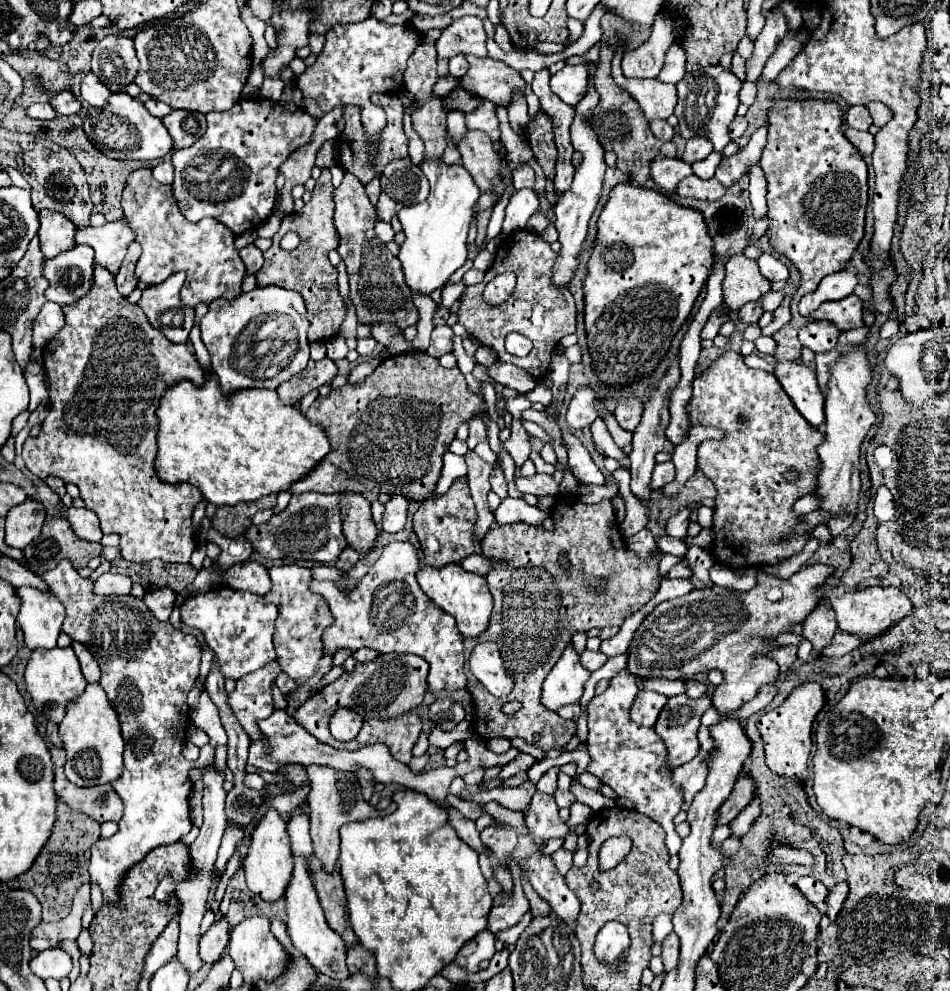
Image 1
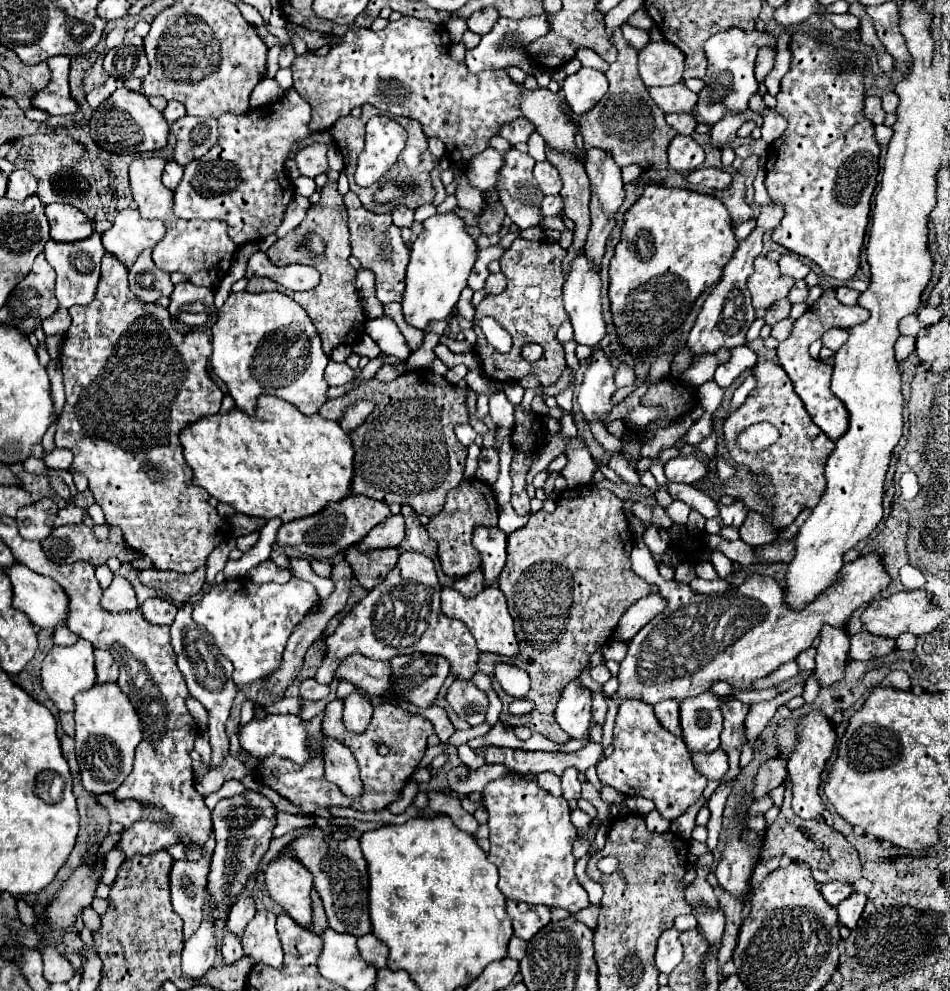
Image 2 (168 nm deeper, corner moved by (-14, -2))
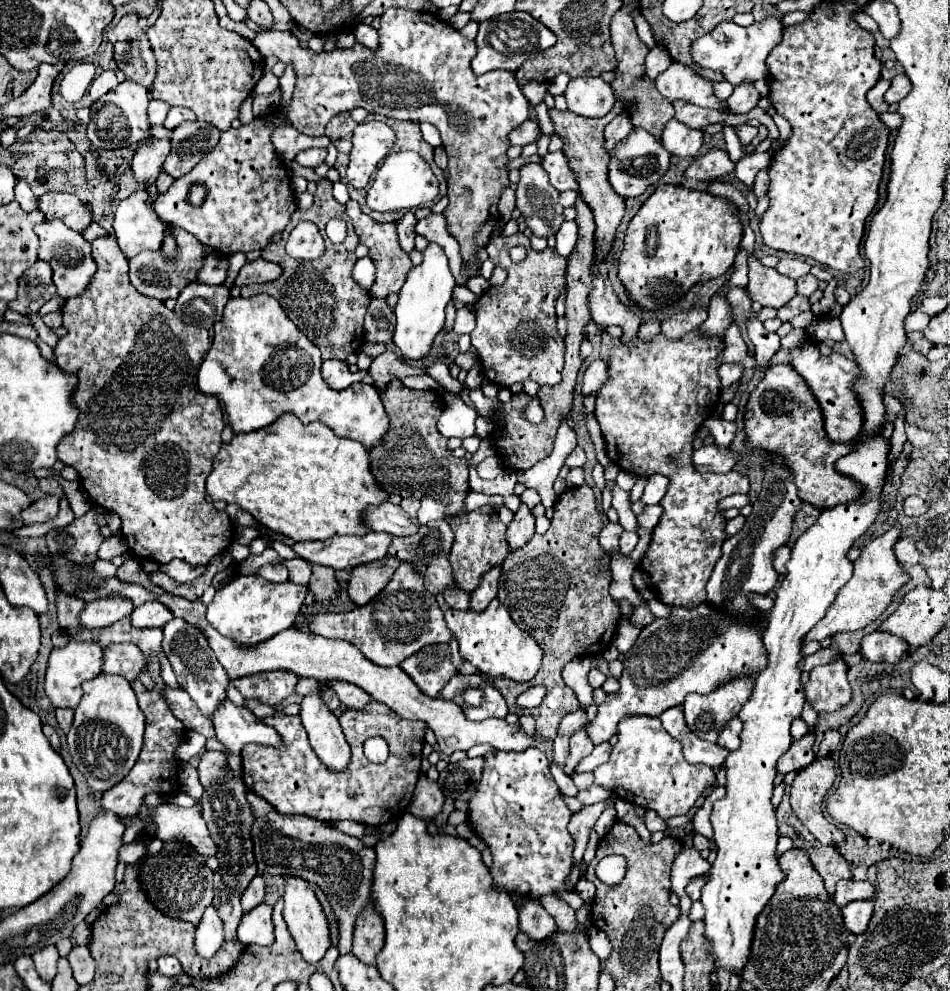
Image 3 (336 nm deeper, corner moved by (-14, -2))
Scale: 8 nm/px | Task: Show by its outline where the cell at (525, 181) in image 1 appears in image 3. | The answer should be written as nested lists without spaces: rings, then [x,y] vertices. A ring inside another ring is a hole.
[[[554,151],[548,153],[544,157],[542,163],[544,171],[550,175],[550,183],[558,189],[558,191],[568,191],[568,189],[578,189],[578,177],[572,171],[568,157],[564,151]]]

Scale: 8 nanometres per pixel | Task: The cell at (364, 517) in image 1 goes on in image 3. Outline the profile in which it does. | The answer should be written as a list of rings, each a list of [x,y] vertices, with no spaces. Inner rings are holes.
[[[386,557],[384,561],[374,561],[368,565],[354,567],[348,581],[350,599],[358,607],[372,601],[388,585],[388,579],[392,579],[398,565],[400,565],[398,559]]]

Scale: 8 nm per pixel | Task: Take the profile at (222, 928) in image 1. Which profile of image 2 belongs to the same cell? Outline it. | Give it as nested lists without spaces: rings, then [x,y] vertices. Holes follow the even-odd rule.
[[[252,897],[250,899],[238,899],[232,905],[230,915],[228,915],[228,925],[226,925],[228,931],[232,935],[236,935],[238,939],[242,939],[242,933],[244,933],[246,925],[254,919],[254,913],[256,913],[256,909],[254,909],[254,899]]]

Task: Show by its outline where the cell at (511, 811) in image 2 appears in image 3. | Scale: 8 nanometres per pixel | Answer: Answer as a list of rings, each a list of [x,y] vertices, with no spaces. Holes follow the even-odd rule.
[[[526,749],[524,753],[490,751],[484,755],[478,791],[468,799],[468,825],[492,851],[494,865],[490,873],[496,885],[526,899],[552,893],[578,911],[584,903],[580,895],[564,891],[574,849],[574,839],[566,829],[572,813],[550,775],[548,763],[540,749]]]

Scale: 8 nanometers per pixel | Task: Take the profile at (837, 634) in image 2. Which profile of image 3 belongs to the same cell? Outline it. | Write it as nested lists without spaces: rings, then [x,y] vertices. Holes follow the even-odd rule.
[[[842,657],[828,667],[816,667],[804,685],[804,695],[816,713],[832,713],[844,707],[850,701],[850,685]]]

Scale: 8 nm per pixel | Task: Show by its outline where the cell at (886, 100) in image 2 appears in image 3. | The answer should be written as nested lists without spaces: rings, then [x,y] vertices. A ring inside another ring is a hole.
[[[900,73],[900,75],[896,75],[896,77],[892,79],[890,89],[886,91],[886,101],[888,101],[888,103],[898,103],[898,101],[902,101],[902,99],[908,95],[910,89],[912,89],[910,79],[908,79],[904,73]]]

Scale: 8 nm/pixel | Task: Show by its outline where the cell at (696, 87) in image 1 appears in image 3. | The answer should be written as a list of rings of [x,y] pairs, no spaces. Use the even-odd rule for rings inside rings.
[[[766,17],[750,27],[738,27],[736,23],[720,23],[712,33],[696,39],[692,45],[692,57],[702,67],[710,67],[714,71],[722,71],[728,83],[744,83],[744,79],[766,79],[766,57],[768,53],[782,41],[784,25],[778,17]]]

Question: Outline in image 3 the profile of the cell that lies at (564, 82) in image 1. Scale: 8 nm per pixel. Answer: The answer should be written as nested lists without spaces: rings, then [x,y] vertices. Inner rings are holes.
[[[600,77],[570,79],[564,97],[568,101],[568,111],[580,117],[604,117],[616,101],[610,83]]]

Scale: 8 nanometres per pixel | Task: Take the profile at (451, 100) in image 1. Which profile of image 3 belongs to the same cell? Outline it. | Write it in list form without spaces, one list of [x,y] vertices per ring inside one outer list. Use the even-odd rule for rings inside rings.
[[[390,7],[390,9],[384,11],[382,17],[380,17],[378,35],[380,35],[380,43],[378,43],[376,49],[368,49],[368,47],[362,47],[360,43],[356,43],[352,49],[334,49],[334,51],[330,51],[330,53],[324,51],[324,53],[320,53],[320,55],[318,55],[318,53],[312,53],[312,51],[308,51],[308,49],[302,49],[300,43],[298,43],[298,39],[296,39],[292,33],[282,33],[282,31],[276,31],[276,29],[264,31],[264,33],[256,31],[256,37],[254,37],[252,45],[254,45],[260,53],[264,53],[264,55],[276,55],[280,61],[294,65],[294,71],[296,71],[296,87],[294,87],[294,93],[292,93],[292,101],[286,105],[286,113],[288,113],[290,123],[292,123],[300,133],[304,133],[304,135],[312,135],[312,137],[324,135],[324,127],[326,127],[326,123],[328,123],[334,115],[344,113],[344,111],[352,111],[354,107],[364,107],[364,109],[368,109],[370,113],[378,113],[378,115],[392,117],[392,119],[402,119],[402,121],[416,121],[416,123],[418,123],[418,121],[428,121],[428,123],[432,123],[432,125],[440,131],[440,135],[442,135],[442,147],[444,147],[446,153],[448,153],[448,207],[444,209],[446,229],[448,229],[448,233],[450,233],[450,235],[458,241],[458,245],[460,245],[462,269],[466,269],[468,275],[474,277],[474,275],[478,275],[478,269],[480,269],[480,267],[478,267],[478,261],[476,261],[476,251],[488,245],[490,235],[492,235],[492,231],[494,231],[494,225],[496,225],[496,221],[498,221],[498,207],[496,207],[496,205],[498,205],[498,199],[500,199],[502,191],[510,185],[510,181],[508,181],[508,161],[510,161],[510,159],[508,159],[508,155],[506,155],[506,153],[508,153],[508,147],[510,147],[508,133],[510,133],[512,129],[516,129],[524,119],[528,119],[528,101],[526,101],[522,89],[518,87],[516,77],[514,77],[510,71],[492,71],[492,73],[484,73],[484,75],[474,75],[470,63],[472,63],[472,59],[474,59],[474,55],[476,55],[476,43],[470,41],[470,39],[466,39],[466,37],[464,37],[458,29],[454,29],[450,23],[442,23],[442,21],[438,21],[438,19],[436,19],[434,15],[430,15],[430,13],[412,11],[412,9],[400,9],[400,7]]]

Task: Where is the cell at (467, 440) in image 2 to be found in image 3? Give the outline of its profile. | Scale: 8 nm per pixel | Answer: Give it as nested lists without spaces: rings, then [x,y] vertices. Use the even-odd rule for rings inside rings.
[[[444,393],[444,399],[446,399],[446,405],[448,407],[444,409],[444,413],[438,419],[438,431],[446,439],[450,439],[450,437],[464,439],[464,437],[474,435],[474,421],[478,417],[476,409],[474,407],[468,407],[460,399],[460,395]]]

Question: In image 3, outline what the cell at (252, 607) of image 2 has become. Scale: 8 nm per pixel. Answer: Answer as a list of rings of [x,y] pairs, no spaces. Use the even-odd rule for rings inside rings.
[[[236,575],[216,591],[214,601],[208,605],[206,619],[224,637],[236,639],[236,643],[244,643],[244,645],[262,643],[264,639],[276,635],[276,631],[284,631],[294,625],[300,609],[304,607],[306,591],[308,587],[296,585],[292,581],[270,583],[258,575],[250,575],[250,577]]]

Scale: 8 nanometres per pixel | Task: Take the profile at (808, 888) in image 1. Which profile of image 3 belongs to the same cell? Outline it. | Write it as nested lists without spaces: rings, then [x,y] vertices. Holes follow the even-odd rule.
[[[846,879],[840,881],[836,885],[836,893],[834,893],[834,901],[838,907],[846,907],[852,901],[860,901],[860,899],[872,899],[874,895],[874,885],[870,881],[854,881],[854,879]]]

